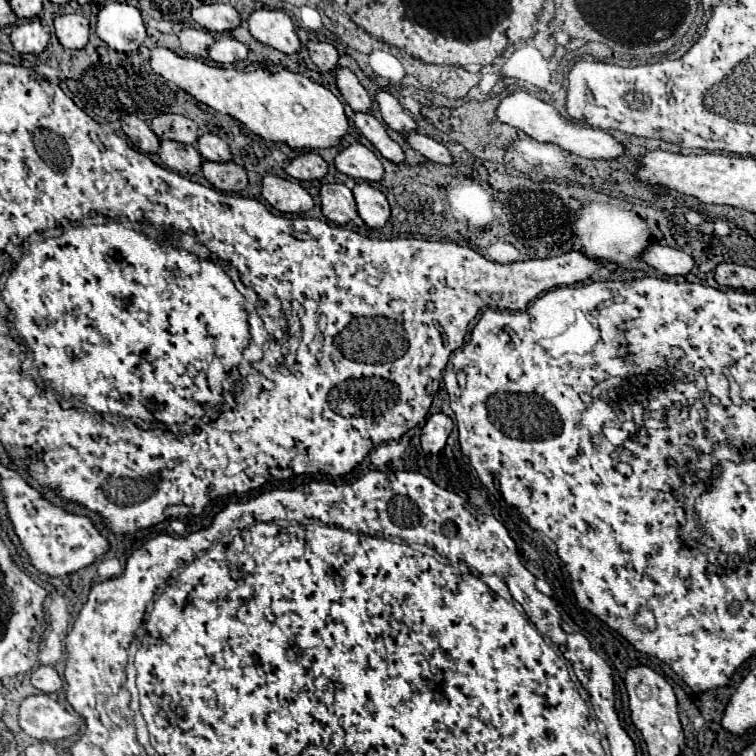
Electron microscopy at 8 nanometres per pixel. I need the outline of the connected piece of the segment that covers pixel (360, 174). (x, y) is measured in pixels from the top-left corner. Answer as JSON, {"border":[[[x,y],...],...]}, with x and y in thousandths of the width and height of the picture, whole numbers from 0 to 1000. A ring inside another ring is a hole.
{"border":[[[468,188],[444,204],[444,222],[458,233],[479,235],[487,241],[500,241],[508,230],[505,214],[489,196],[476,188]]]}

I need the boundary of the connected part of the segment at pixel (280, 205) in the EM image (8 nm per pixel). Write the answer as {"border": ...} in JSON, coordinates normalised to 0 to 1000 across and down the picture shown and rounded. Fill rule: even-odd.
{"border":[[[352,233],[347,238],[347,259],[357,272],[376,283],[407,280],[415,272],[407,251],[402,251],[394,241],[368,233]]]}

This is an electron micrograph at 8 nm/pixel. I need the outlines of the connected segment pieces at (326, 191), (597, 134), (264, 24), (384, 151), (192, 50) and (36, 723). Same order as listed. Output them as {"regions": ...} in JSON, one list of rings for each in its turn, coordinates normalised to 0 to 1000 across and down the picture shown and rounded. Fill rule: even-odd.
{"regions":[[[[429,243],[423,249],[426,283],[442,296],[460,296],[474,286],[466,251],[458,243]]],[[[683,119],[677,124],[672,124],[669,130],[664,130],[664,135],[656,143],[656,156],[672,167],[688,169],[690,175],[696,175],[701,183],[712,185],[712,188],[730,188],[743,193],[751,201],[759,201],[765,206],[772,209],[794,209],[794,212],[812,212],[815,206],[820,206],[825,201],[823,190],[810,183],[807,177],[802,177],[794,169],[783,169],[775,164],[765,164],[759,159],[746,156],[730,138],[722,138],[712,130],[706,130],[704,124],[698,124],[696,119]]],[[[336,13],[328,24],[328,40],[341,56],[354,58],[376,71],[389,71],[397,66],[397,53],[392,48],[389,32],[376,13]]],[[[471,148],[468,151],[468,164],[495,190],[495,196],[511,212],[519,212],[519,214],[532,214],[534,212],[532,196],[513,180],[508,164],[503,164],[489,148]]],[[[243,37],[238,42],[238,61],[243,69],[249,69],[254,74],[272,77],[275,63],[280,58],[283,58],[283,48],[270,37]]],[[[48,918],[29,926],[24,939],[26,963],[56,981],[79,979],[95,974],[106,966],[108,950],[98,942],[93,944],[79,929],[63,918]]]]}

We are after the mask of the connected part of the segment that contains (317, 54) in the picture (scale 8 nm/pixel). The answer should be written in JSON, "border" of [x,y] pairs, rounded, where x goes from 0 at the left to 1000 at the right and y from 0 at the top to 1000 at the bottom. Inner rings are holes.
{"border":[[[410,53],[405,56],[407,71],[413,77],[413,82],[431,95],[439,95],[444,90],[447,82],[447,66],[437,58],[437,56],[423,56],[423,53]]]}

